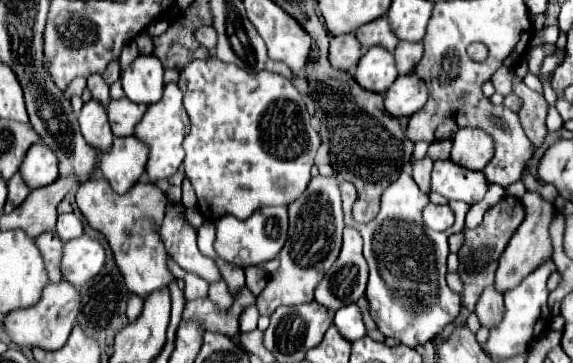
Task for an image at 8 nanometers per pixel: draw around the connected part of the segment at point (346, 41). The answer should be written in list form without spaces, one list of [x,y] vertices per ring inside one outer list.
[[[339,35],[331,37],[329,43],[329,63],[333,69],[341,69],[353,73],[357,61],[361,57],[361,45],[353,35]]]

